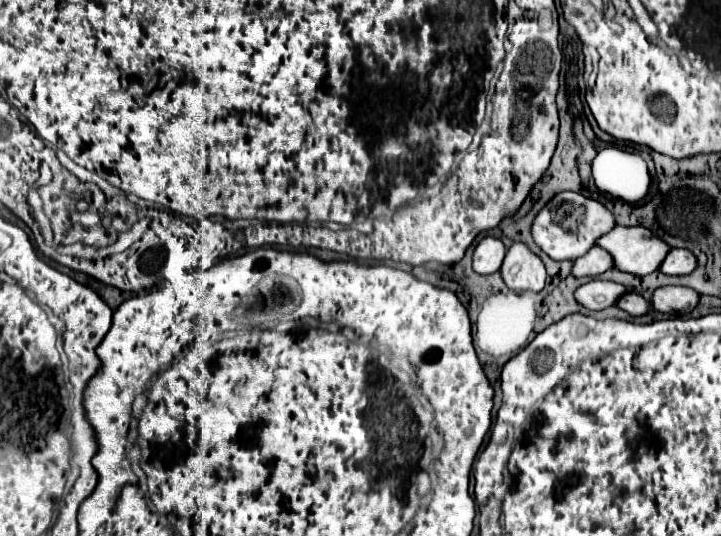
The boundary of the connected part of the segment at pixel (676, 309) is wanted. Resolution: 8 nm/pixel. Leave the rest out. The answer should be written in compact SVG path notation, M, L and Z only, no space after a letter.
M659 287L653 291L651 303L661 313L689 313L699 303L699 293L689 287Z

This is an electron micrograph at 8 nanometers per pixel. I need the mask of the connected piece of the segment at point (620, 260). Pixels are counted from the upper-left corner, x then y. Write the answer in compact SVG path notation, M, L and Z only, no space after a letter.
M617 225L597 241L599 247L609 251L619 271L631 275L649 275L661 267L671 251L661 237L645 227L621 227Z

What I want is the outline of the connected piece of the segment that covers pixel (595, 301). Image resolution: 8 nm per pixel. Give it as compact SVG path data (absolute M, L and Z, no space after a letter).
M593 279L589 281L587 285L581 285L577 291L575 291L575 297L581 305L585 305L587 309L593 309L593 311L601 311L601 309L607 309L611 305L615 305L615 301L629 293L631 289L629 287L623 287L615 281L601 281L601 279Z

